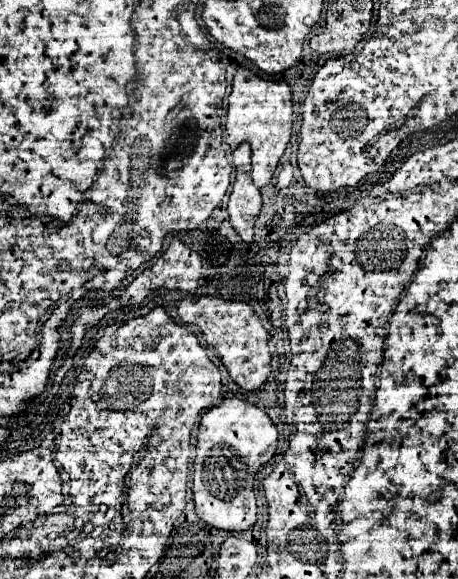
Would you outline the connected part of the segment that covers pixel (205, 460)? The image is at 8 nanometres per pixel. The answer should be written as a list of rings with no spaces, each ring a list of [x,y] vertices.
[[[231,398],[211,408],[203,418],[197,434],[197,456],[193,462],[193,502],[197,516],[219,530],[249,530],[257,522],[257,506],[253,492],[253,478],[261,464],[269,462],[277,450],[277,428],[269,416],[247,400]]]

